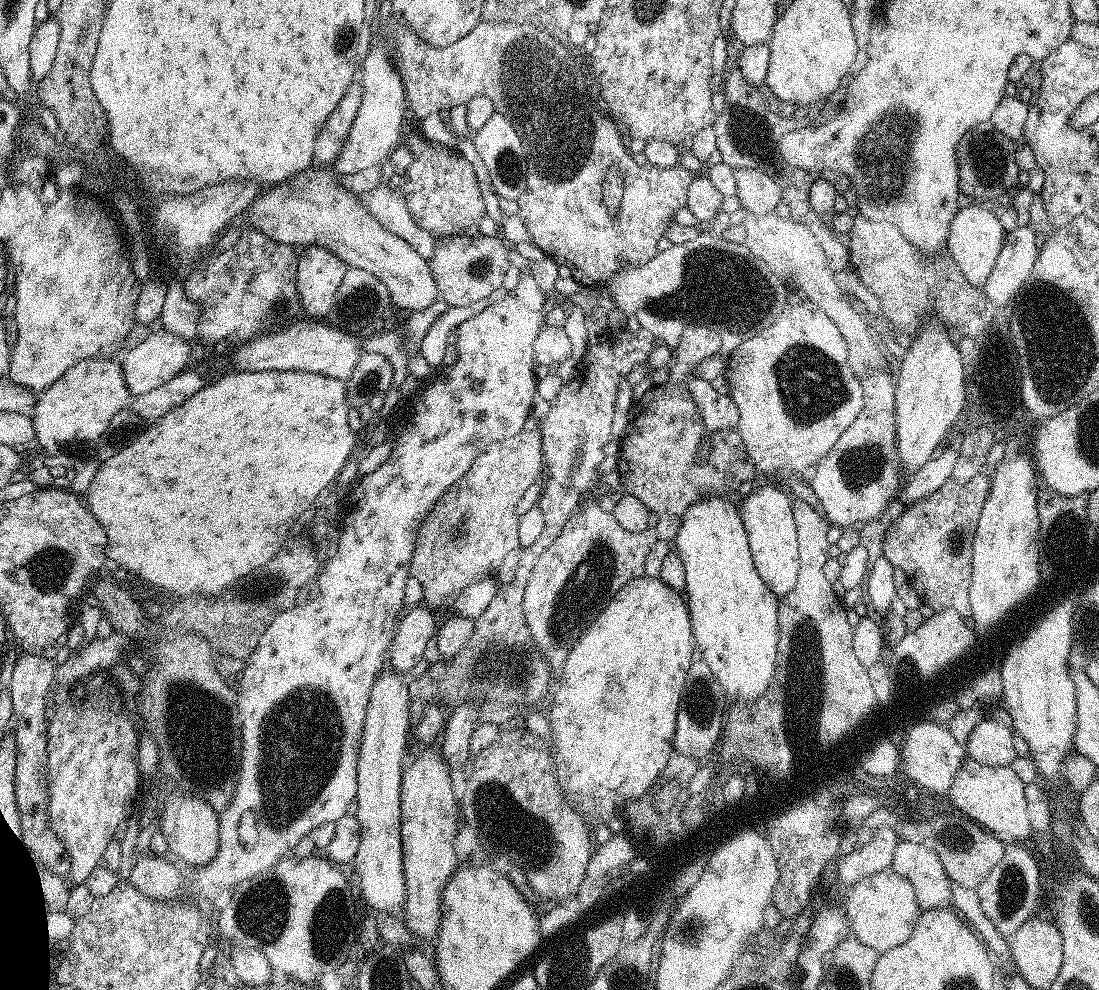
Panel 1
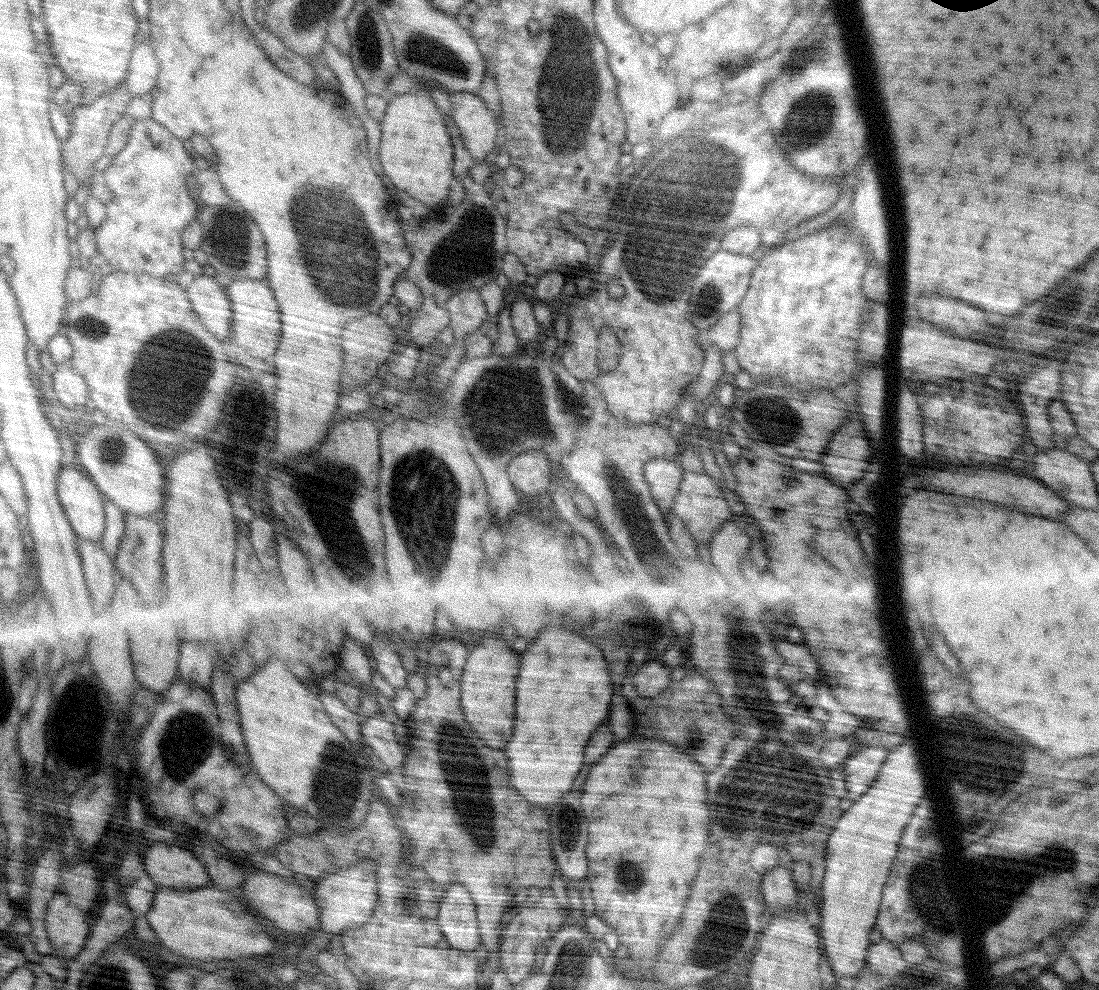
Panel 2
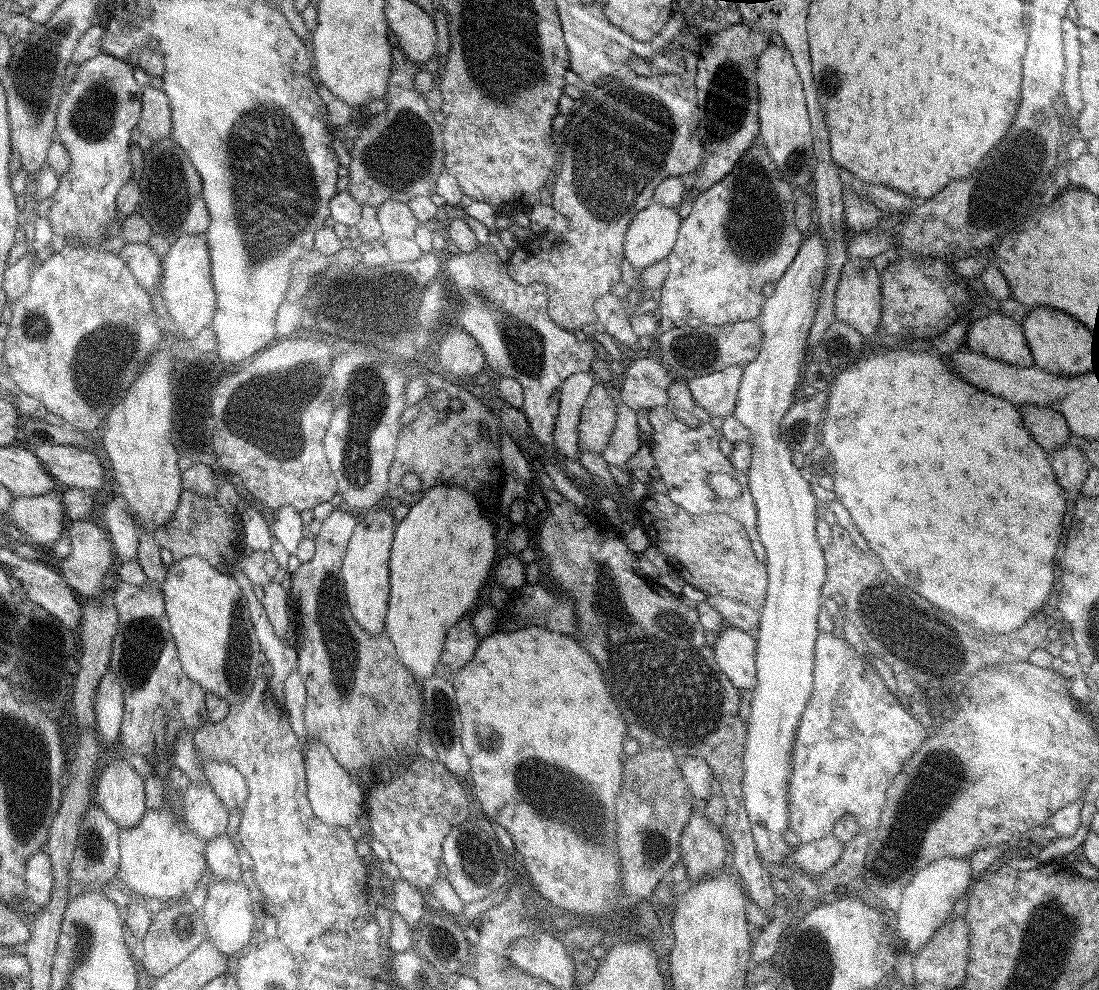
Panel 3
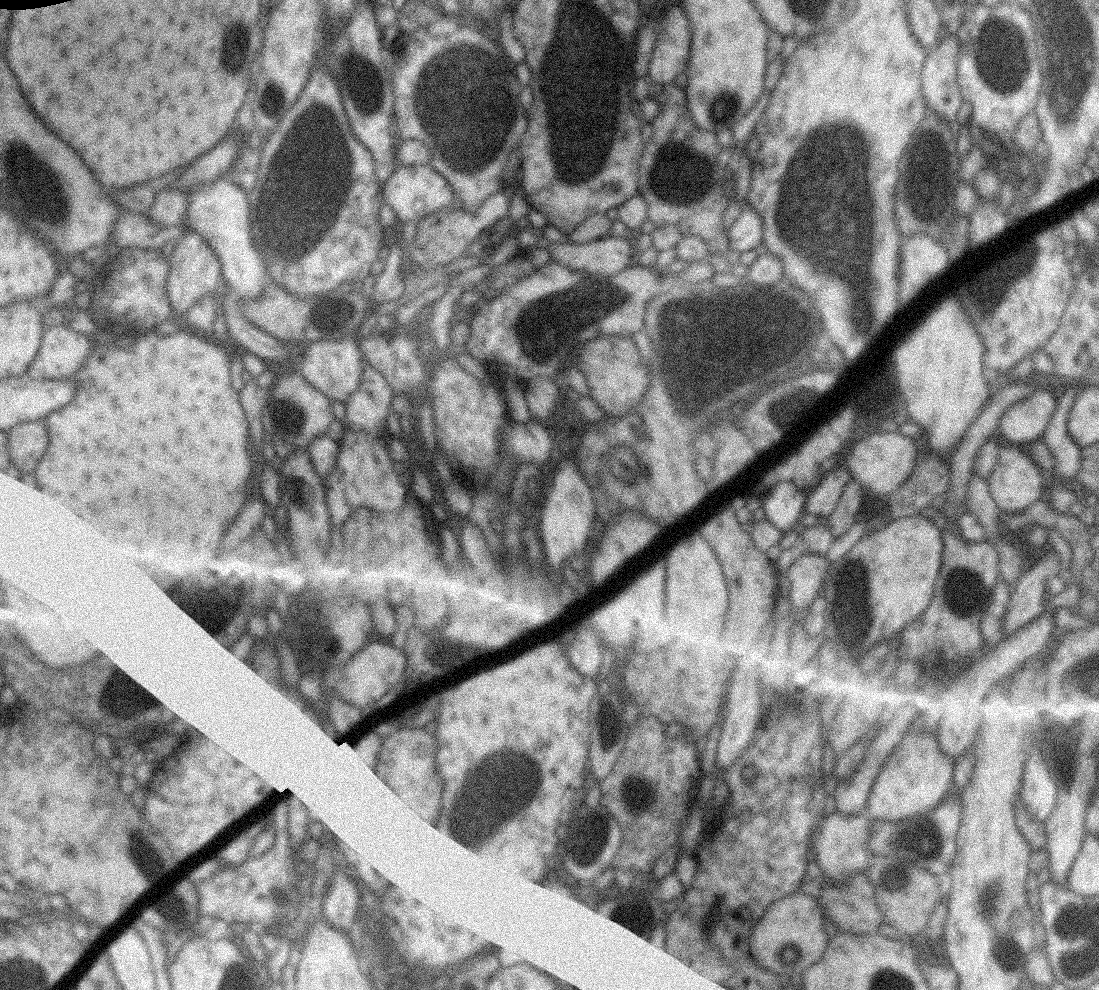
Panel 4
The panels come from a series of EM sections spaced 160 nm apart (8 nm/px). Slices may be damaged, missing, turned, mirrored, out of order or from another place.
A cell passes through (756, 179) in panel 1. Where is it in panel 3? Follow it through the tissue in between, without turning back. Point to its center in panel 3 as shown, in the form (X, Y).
(398, 220)

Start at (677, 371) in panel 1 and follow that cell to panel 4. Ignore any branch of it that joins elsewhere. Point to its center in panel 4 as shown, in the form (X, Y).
(611, 367)

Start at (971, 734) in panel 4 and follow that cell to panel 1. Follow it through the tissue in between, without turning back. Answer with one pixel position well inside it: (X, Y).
(993, 745)

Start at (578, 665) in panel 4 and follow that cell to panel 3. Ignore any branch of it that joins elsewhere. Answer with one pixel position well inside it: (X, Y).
(462, 641)

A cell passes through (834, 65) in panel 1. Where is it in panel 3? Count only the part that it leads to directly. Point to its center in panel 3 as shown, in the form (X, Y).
(353, 58)

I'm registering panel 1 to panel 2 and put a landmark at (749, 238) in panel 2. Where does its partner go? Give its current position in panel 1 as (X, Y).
(479, 120)

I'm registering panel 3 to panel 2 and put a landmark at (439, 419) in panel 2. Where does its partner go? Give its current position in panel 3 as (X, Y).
(378, 319)

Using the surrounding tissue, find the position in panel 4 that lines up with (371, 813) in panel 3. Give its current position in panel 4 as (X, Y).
(687, 798)

